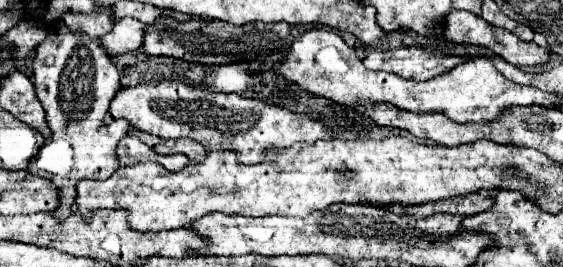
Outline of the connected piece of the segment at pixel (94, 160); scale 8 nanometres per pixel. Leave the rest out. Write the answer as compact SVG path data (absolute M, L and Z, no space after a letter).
M62 20L50 22L46 30L48 36L40 42L34 56L34 88L46 110L52 138L42 146L38 152L40 156L36 156L26 170L56 184L60 204L52 216L62 222L72 214L76 184L80 180L106 180L118 170L116 144L128 134L130 124L118 120L106 126L102 122L112 96L120 90L120 74L104 50L102 40L72 32Z

